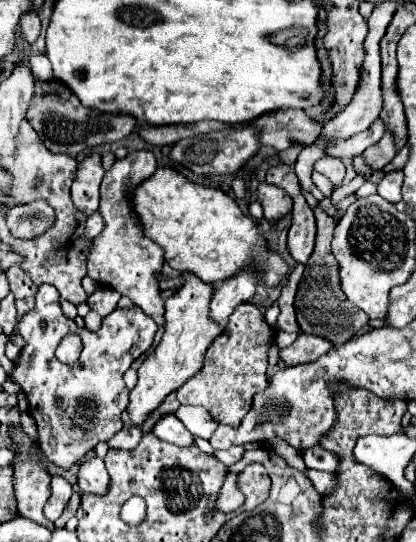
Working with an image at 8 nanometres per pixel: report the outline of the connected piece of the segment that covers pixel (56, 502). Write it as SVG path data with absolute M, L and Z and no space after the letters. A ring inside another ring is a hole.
M53 476L53 480L51 480L51 496L49 496L49 500L47 500L45 508L43 508L43 514L45 514L45 518L49 522L55 522L61 516L65 504L69 502L71 492L73 492L71 484L63 476Z

